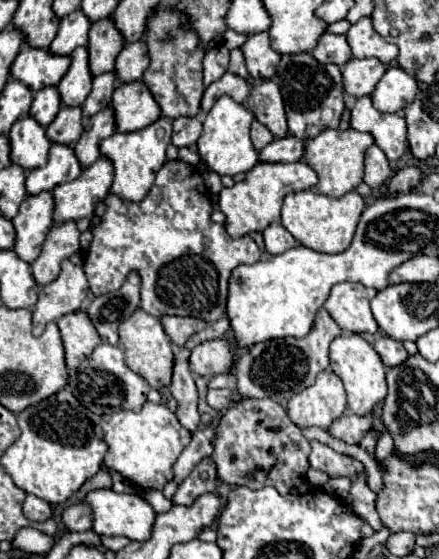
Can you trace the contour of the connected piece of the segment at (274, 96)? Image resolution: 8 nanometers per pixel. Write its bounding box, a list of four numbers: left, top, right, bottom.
[246,80,288,138]

